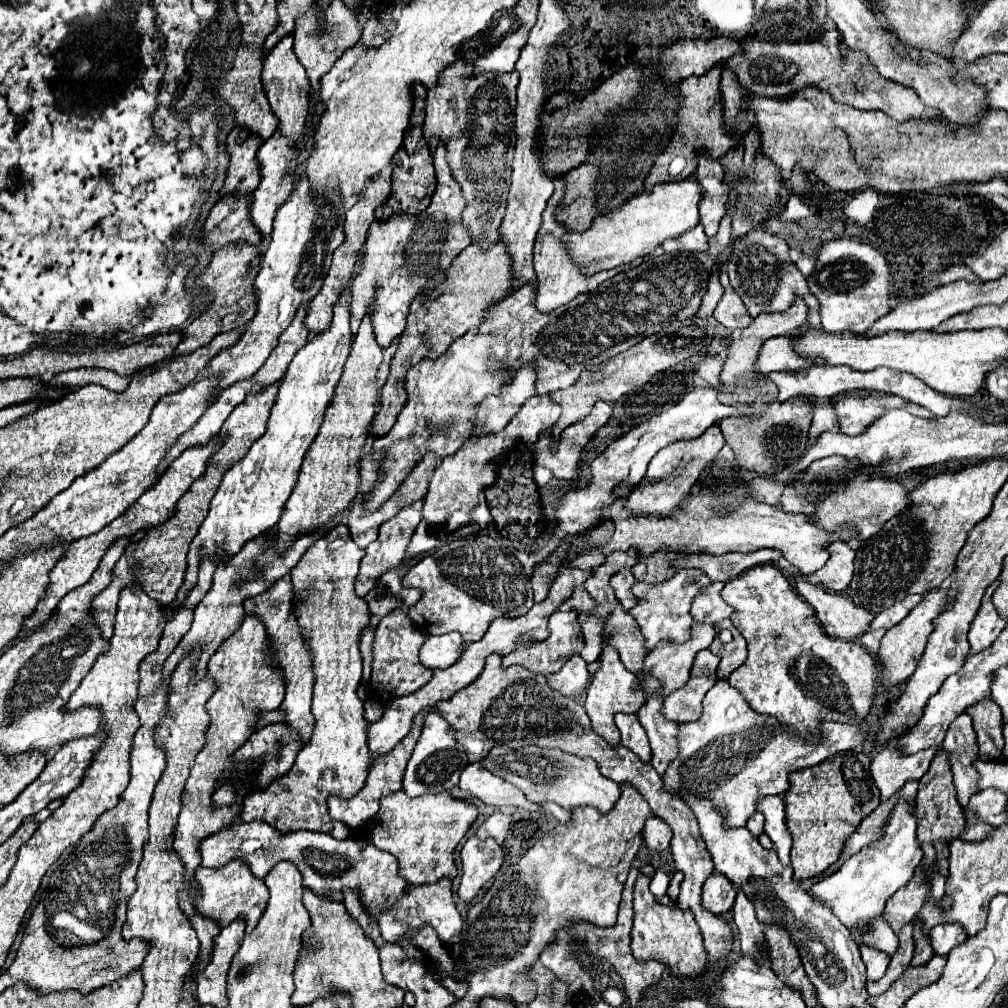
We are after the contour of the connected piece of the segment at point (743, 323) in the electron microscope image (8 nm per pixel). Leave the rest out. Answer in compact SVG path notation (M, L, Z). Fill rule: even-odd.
M726 272L720 274L720 282L722 282L722 288L724 288L724 296L720 298L720 302L718 302L718 306L716 306L716 310L714 310L712 316L722 326L726 326L730 330L734 330L734 328L746 328L752 322L752 318L750 318L746 306L742 304L740 296L730 286Z

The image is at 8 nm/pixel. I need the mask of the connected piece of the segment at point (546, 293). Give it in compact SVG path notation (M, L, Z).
M556 176L554 178L556 182L556 190L552 194L552 198L548 200L548 206L544 210L544 220L542 220L542 226L538 230L538 236L536 236L536 242L534 242L534 270L536 270L536 276L538 276L538 300L536 300L536 306L538 310L542 312L550 312L550 310L556 310L558 306L570 302L572 298L576 298L578 294L582 292L588 292L588 290L594 290L598 288L604 280L612 278L616 272L610 270L610 272L596 272L596 274L584 274L584 270L580 270L580 266L576 266L572 262L572 258L568 258L568 250L564 248L562 244L562 238L564 234L572 232L570 228L566 228L562 222L556 220L556 210L560 208L562 200L564 200L564 194L566 194L566 180L564 176Z

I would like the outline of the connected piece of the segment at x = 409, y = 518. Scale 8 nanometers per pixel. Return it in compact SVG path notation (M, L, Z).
M404 506L396 518L384 522L380 526L380 534L376 542L366 548L366 556L360 560L360 580L376 580L380 578L390 566L398 566L404 558L406 546L422 520L422 512L414 506Z

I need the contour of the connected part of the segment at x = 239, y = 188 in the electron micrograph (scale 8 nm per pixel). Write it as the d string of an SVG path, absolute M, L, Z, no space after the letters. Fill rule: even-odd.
M234 128L226 140L226 152L228 152L228 170L226 180L220 190L220 198L224 194L252 194L260 182L258 162L256 162L256 150L262 144L262 140L254 134L246 134L244 130Z

